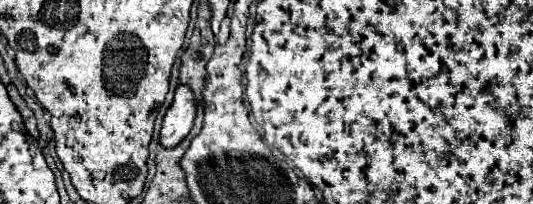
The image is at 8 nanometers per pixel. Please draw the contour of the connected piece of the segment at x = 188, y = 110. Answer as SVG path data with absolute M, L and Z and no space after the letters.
M179 83L177 91L175 91L175 99L163 119L163 127L161 127L161 135L159 135L161 145L171 147L171 145L177 145L179 141L183 141L183 137L187 137L187 133L193 127L195 113L197 113L197 101L195 101L191 87Z

